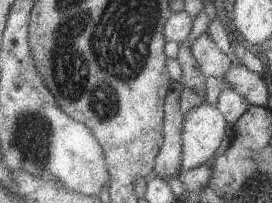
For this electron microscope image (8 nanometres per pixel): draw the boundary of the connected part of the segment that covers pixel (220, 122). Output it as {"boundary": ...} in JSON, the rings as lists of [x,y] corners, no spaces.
{"boundary":[[[204,102],[192,107],[183,120],[180,165],[181,170],[189,170],[212,159],[227,121],[216,106]]]}

